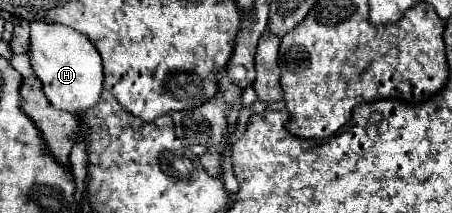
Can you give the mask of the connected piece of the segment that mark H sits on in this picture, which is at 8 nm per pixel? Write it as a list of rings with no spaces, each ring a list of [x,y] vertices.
[[[31,21],[31,65],[43,83],[43,91],[53,107],[69,113],[89,109],[99,103],[103,91],[103,65],[97,49],[85,35],[65,27],[41,21]]]

